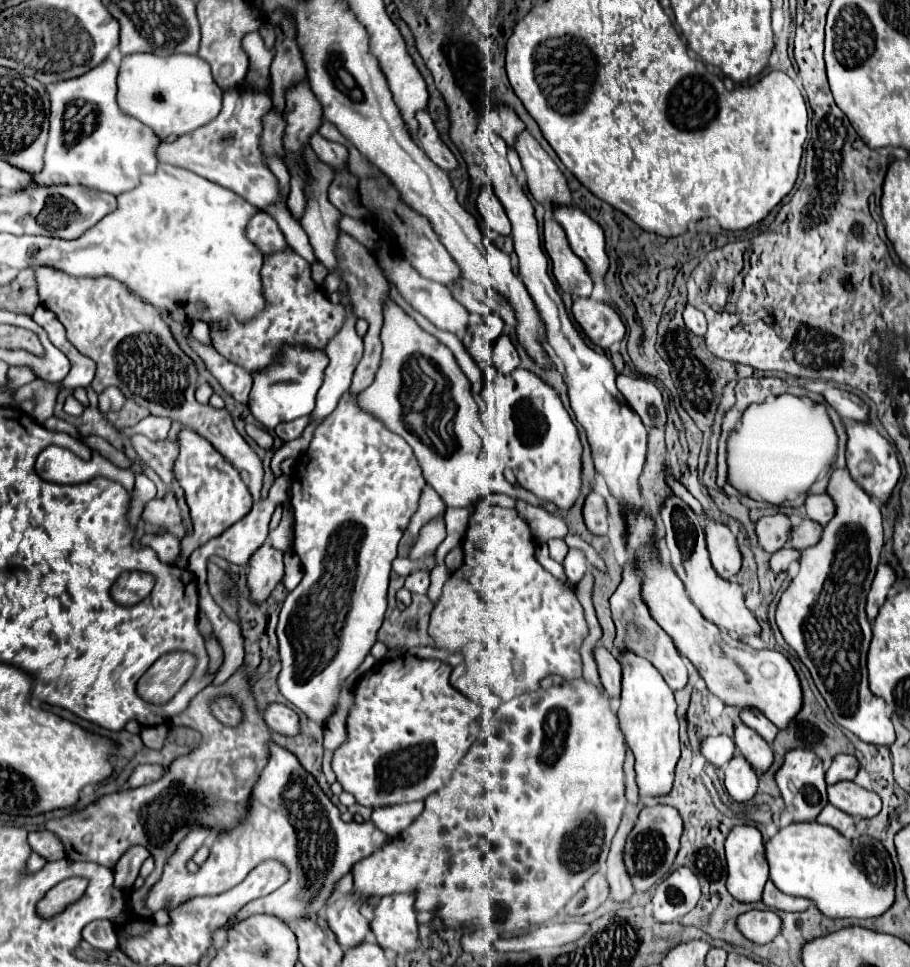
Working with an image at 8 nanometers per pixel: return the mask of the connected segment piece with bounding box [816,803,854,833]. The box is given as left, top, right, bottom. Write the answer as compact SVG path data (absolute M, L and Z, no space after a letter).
M828 803L828 805L822 809L822 813L816 817L816 821L818 821L818 823L824 823L824 825L830 825L830 827L838 829L840 833L844 833L844 831L852 825L854 819L852 819L848 813L840 811L840 809L836 809L834 805Z

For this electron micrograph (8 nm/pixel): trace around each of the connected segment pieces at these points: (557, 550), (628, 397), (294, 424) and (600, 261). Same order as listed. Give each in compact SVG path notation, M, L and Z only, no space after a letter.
M550 539L548 541L548 547L550 547L550 557L558 563L564 561L566 553L568 553L568 545L564 543L564 539Z
M618 375L616 377L616 387L624 395L624 401L632 411L642 419L646 427L664 427L666 423L666 409L662 401L660 389L642 377L628 377L628 375Z
M300 417L296 421L290 421L290 423L280 423L274 433L286 443L286 441L292 441L296 437L300 437L300 433L304 431L304 427L308 425L308 417Z
M572 207L572 211L554 211L554 217L564 227L572 251L582 259L588 273L604 279L608 271L608 257L604 253L602 227L578 207Z

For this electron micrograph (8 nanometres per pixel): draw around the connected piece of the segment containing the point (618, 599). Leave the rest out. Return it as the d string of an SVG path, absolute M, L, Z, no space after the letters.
M632 559L626 561L624 573L622 573L622 583L618 585L616 593L610 599L612 605L612 617L616 623L616 641L614 647L620 651L636 651L638 655L644 655L664 677L664 681L668 683L668 687L672 691L684 689L684 685L688 683L688 671L686 665L680 657L680 653L676 651L672 639L668 639L666 631L652 619L648 607L644 607L644 601L640 599L640 575L636 575L636 567L632 567Z

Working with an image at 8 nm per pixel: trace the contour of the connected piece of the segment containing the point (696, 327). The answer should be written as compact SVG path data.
M686 305L684 323L686 323L686 327L688 327L692 333L696 333L696 335L706 335L706 317L704 317L704 313L698 311L696 307Z

